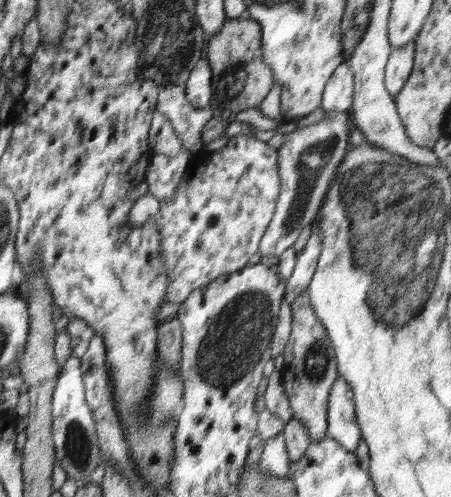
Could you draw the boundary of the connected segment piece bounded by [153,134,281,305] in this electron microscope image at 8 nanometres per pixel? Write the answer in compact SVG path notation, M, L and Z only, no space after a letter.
M253 135L232 136L224 149L216 152L214 178L196 178L185 172L173 196L160 200L158 214L153 218L161 236L163 267L167 270L167 293L165 303L182 304L196 289L205 287L220 275L229 275L240 270L259 249L259 242L267 230L276 210L281 193L278 174L278 150Z

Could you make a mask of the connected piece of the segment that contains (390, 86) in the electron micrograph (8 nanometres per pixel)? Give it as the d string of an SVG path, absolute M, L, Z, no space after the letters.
M415 41L391 50L385 66L385 88L395 98L410 77L415 57Z

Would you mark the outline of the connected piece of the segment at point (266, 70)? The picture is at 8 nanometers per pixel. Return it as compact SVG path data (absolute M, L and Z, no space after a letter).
M246 14L239 18L226 18L222 28L213 34L210 38L207 39L206 47L204 50L206 58L209 60L209 65L211 68L211 88L212 88L212 99L210 99L208 111L213 112L213 110L218 112L218 110L222 111L222 114L226 115L229 119L233 119L238 113L248 110L251 108L260 107L260 104L265 99L265 97L270 92L270 89L273 86L273 72L271 68L263 62L262 49L261 49L261 26L260 23L256 20L252 20Z

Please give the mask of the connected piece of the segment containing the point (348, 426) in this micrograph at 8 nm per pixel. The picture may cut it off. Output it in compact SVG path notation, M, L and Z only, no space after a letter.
M340 376L329 392L327 412L327 436L349 451L356 452L361 430L355 415L352 391Z

